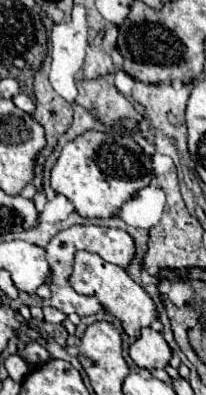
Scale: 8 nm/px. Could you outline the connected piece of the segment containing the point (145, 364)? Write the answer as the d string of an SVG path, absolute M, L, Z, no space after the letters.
M142 328L136 342L130 346L130 358L140 368L164 368L170 362L170 346L160 332L152 328Z

